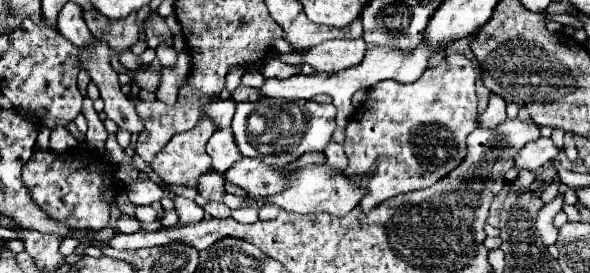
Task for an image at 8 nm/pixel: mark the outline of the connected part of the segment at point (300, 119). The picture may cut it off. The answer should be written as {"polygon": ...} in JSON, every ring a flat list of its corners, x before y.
{"polygon":[[255,101,239,103,231,131,237,149,245,157,261,159,265,165,287,165,303,153,323,151,335,131,335,107,317,101]]}

